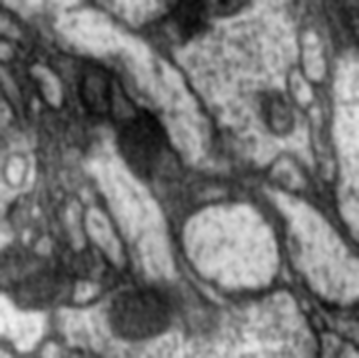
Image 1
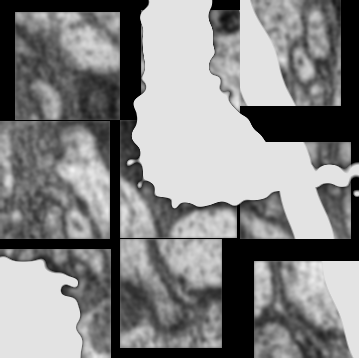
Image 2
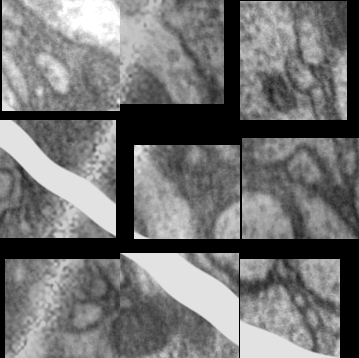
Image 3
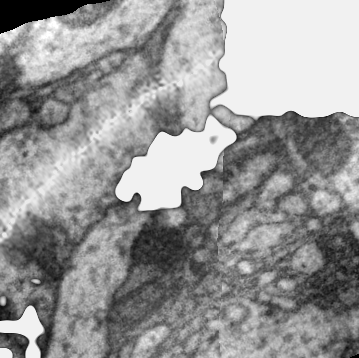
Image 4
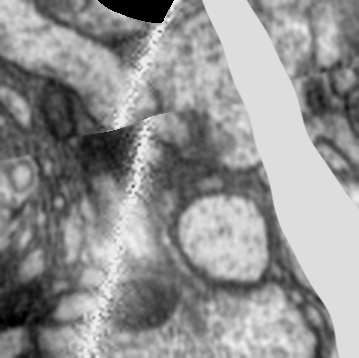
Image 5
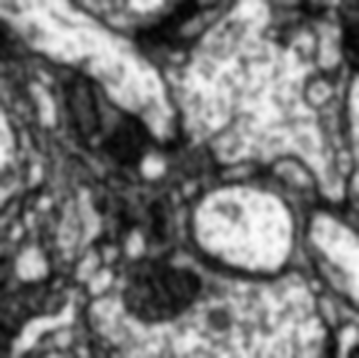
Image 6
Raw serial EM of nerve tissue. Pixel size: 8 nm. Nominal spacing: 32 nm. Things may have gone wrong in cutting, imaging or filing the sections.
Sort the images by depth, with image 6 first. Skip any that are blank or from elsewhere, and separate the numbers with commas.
6, 4, 5, 3, 1, 2

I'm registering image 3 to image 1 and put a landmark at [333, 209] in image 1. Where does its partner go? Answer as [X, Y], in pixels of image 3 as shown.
[349, 205]

